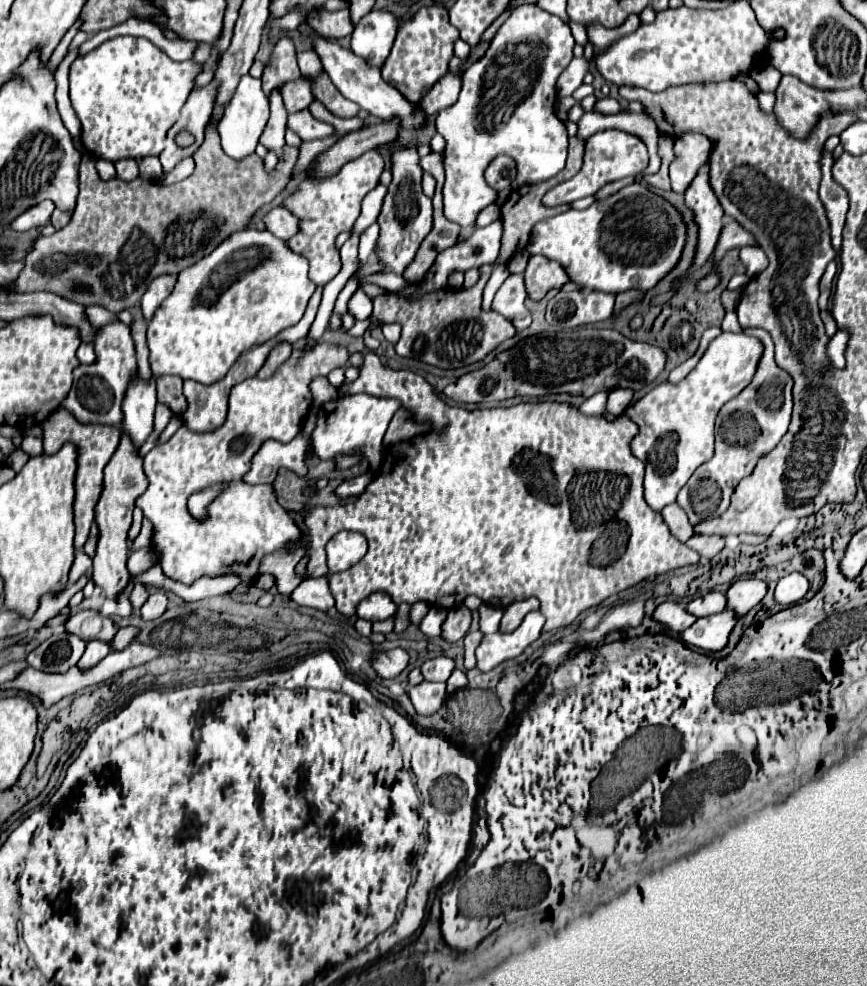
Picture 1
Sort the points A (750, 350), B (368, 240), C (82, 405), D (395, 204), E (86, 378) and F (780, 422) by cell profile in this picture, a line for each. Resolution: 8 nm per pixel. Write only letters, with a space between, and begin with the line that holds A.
A
B
C E
D
F

